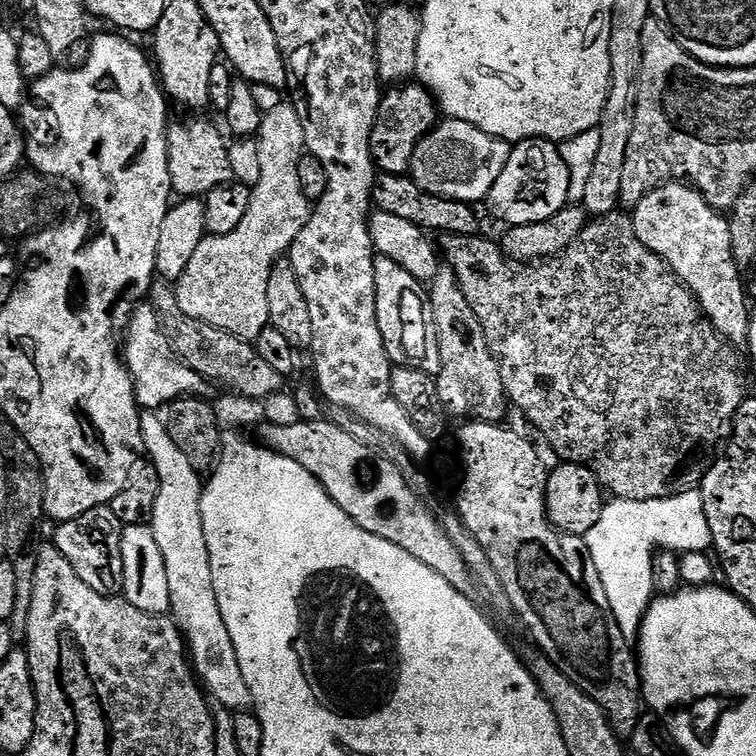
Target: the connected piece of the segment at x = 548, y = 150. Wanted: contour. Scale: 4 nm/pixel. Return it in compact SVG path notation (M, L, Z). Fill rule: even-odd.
M521 140L515 145L510 154L510 158L506 162L506 170L502 170L502 174L498 174L498 182L494 182L494 186L490 190L486 204L487 207L492 207L492 212L500 220L505 220L505 225L511 226L517 224L518 226L526 226L534 222L546 222L550 218L560 215L560 211L569 207L570 201L568 195L570 194L570 170L566 170L566 162L562 162L562 154L559 147L550 140Z

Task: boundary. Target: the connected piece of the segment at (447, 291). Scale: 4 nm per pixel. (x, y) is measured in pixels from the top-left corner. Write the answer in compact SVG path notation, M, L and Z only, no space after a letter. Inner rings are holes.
M441 266L437 269L427 285L426 299L438 334L440 370L435 373L438 398L446 406L447 415L475 418L480 422L503 421L510 401L504 395L500 361L494 358L484 337L482 322L478 322L478 314L470 310L470 302L466 302L466 294L462 294L462 286L458 286L452 268Z

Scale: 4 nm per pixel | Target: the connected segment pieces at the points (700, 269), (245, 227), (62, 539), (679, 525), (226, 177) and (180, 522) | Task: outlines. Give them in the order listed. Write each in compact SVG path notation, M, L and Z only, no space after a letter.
M687 182L659 184L650 190L630 212L632 225L642 242L654 254L658 254L672 267L672 273L694 294L708 321L716 331L733 346L748 343L748 296L744 293L742 270L734 262L734 250L730 250L730 226L723 211L711 208L706 198Z
M281 102L275 110L263 113L260 131L256 140L258 159L262 166L262 178L252 188L250 210L246 218L231 234L221 236L205 235L204 241L194 250L182 278L175 281L176 297L182 314L194 318L199 324L209 324L218 330L226 330L239 340L254 342L262 330L269 327L268 307L266 306L266 285L270 282L270 270L291 249L292 243L302 234L310 215L310 201L302 194L298 182L298 162L305 155L304 131L298 118L298 110L290 102Z
M97 510L87 512L73 520L63 521L54 537L54 543L58 551L70 562L74 568L74 574L103 596L114 596L121 591L120 579L122 578L122 558L120 557L120 537L117 525L111 515Z
M696 490L657 500L609 499L602 510L602 518L598 518L594 530L583 538L590 550L590 558L594 558L598 578L602 578L602 586L606 586L610 610L630 642L639 637L640 624L654 599L652 566L658 556L656 547L668 554L708 552L712 548L706 510Z
M192 120L189 124L173 123L167 134L170 182L177 197L203 198L210 190L233 183L228 144L214 125L204 120Z
M152 410L141 411L139 415L138 440L160 483L156 488L156 497L150 500L150 527L154 542L158 542L158 550L162 550L162 562L166 562L166 578L170 582L170 615L184 637L190 668L203 691L224 707L221 709L239 714L252 708L252 695L246 686L246 678L242 678L242 666L238 666L234 642L230 642L230 632L222 622L218 600L214 598L210 558L200 514L202 480L196 477L192 469L195 467L174 446L163 419Z

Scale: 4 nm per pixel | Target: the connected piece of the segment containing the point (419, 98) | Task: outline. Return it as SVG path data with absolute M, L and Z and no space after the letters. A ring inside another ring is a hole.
M405 82L383 93L370 134L372 163L380 172L403 176L412 167L412 155L425 134L438 123L438 105L431 92L419 82Z

